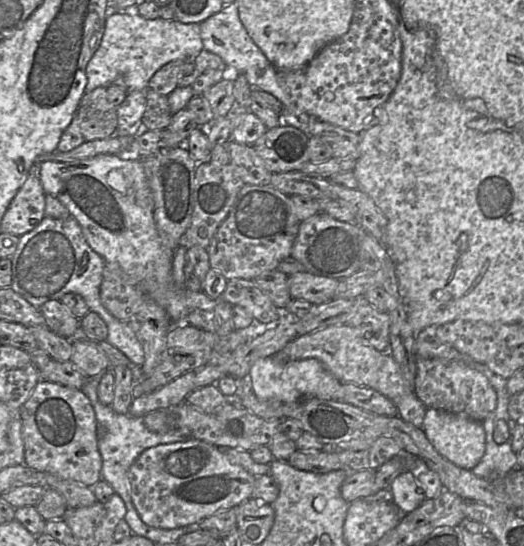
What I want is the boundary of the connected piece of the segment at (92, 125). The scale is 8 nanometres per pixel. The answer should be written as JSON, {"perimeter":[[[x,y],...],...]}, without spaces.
{"perimeter":[[[105,87],[86,92],[76,110],[76,116],[86,142],[106,139],[116,132],[117,107],[109,102]]]}

